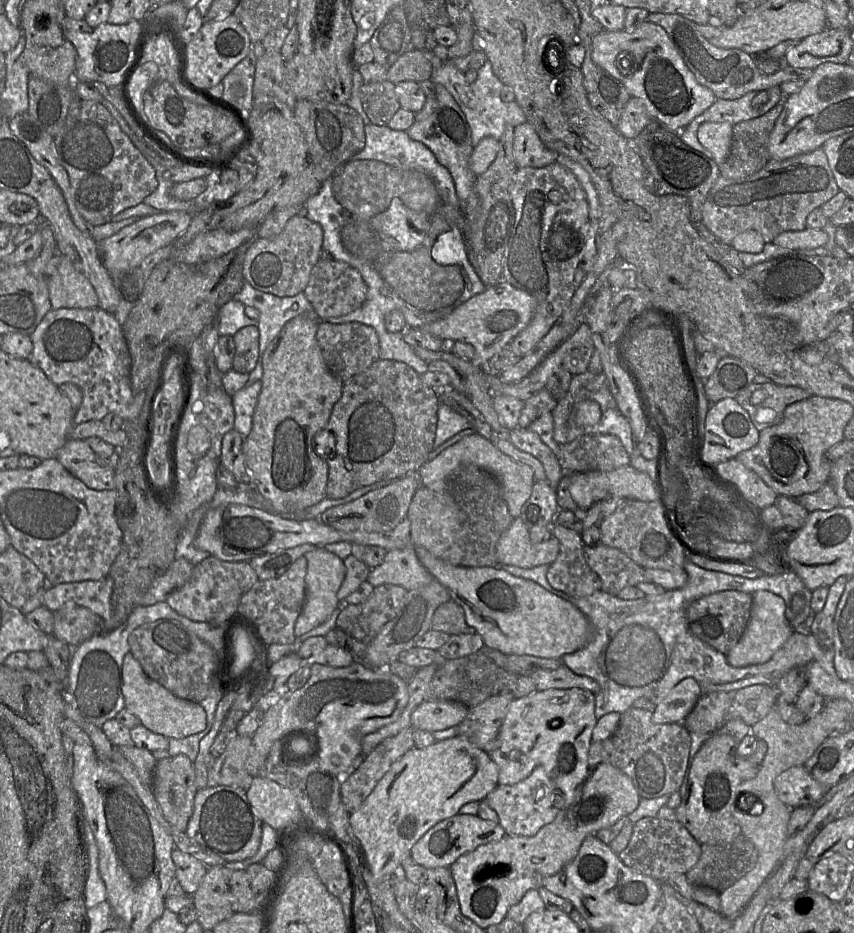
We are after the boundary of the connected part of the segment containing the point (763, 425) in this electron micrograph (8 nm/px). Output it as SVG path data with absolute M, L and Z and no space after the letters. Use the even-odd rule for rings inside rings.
M753 382L740 390L735 400L749 413L753 424L761 431L780 423L788 405L810 396L809 391L796 386L782 386L773 382ZM756 390L766 392L766 398L758 405L751 402L751 396Z

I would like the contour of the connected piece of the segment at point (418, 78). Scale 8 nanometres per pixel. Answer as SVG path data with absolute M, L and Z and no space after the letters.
M410 49L401 55L388 69L387 80L393 84L402 81L417 83L431 80L433 67L423 50Z

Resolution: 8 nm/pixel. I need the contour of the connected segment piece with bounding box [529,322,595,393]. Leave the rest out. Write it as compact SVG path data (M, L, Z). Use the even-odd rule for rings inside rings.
M581 322L576 331L530 373L531 392L543 389L548 378L557 371L566 370L573 376L588 371L594 350L590 328Z

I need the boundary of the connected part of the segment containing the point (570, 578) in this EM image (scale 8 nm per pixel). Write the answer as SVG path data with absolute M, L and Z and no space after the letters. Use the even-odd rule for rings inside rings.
M554 524L552 536L559 541L560 550L546 574L549 584L575 598L601 590L599 577L587 565L580 533Z

